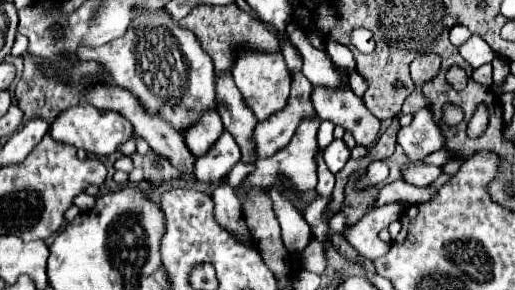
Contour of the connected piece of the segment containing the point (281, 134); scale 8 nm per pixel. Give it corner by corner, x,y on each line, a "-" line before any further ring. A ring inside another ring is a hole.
294,73
288,105
280,113
276,113
270,119
256,125
252,141
256,143
258,159
272,157
276,151
280,151
284,145
288,145
288,141
296,133
298,123
304,117
314,115
310,91
312,91
312,83
308,83
308,79
304,79
304,73

